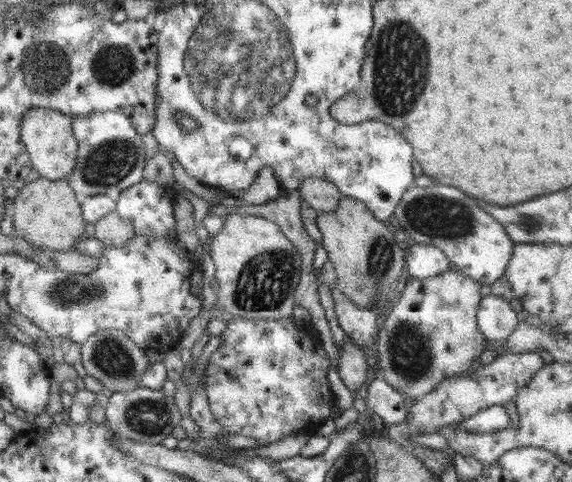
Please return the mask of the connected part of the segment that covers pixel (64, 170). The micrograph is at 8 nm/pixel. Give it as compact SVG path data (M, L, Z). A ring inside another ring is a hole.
M29 109L21 121L20 139L25 145L33 169L37 170L41 177L61 180L73 172L78 144L72 131L69 115L51 109Z

